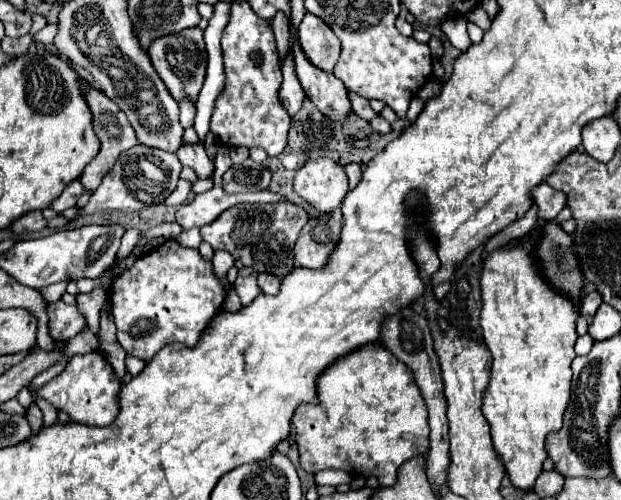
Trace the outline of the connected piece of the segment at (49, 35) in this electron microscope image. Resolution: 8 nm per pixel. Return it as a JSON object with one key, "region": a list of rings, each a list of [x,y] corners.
{"region":[[[49,23],[45,29],[35,33],[35,41],[37,43],[45,43],[45,45],[53,45],[55,35],[57,35],[57,23]]]}

